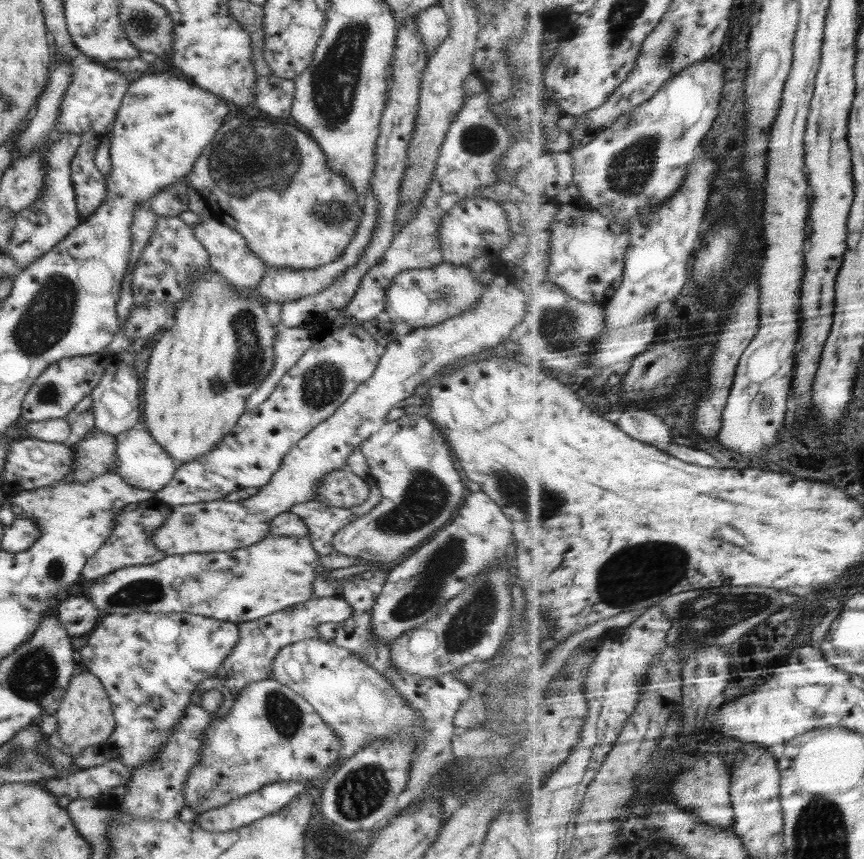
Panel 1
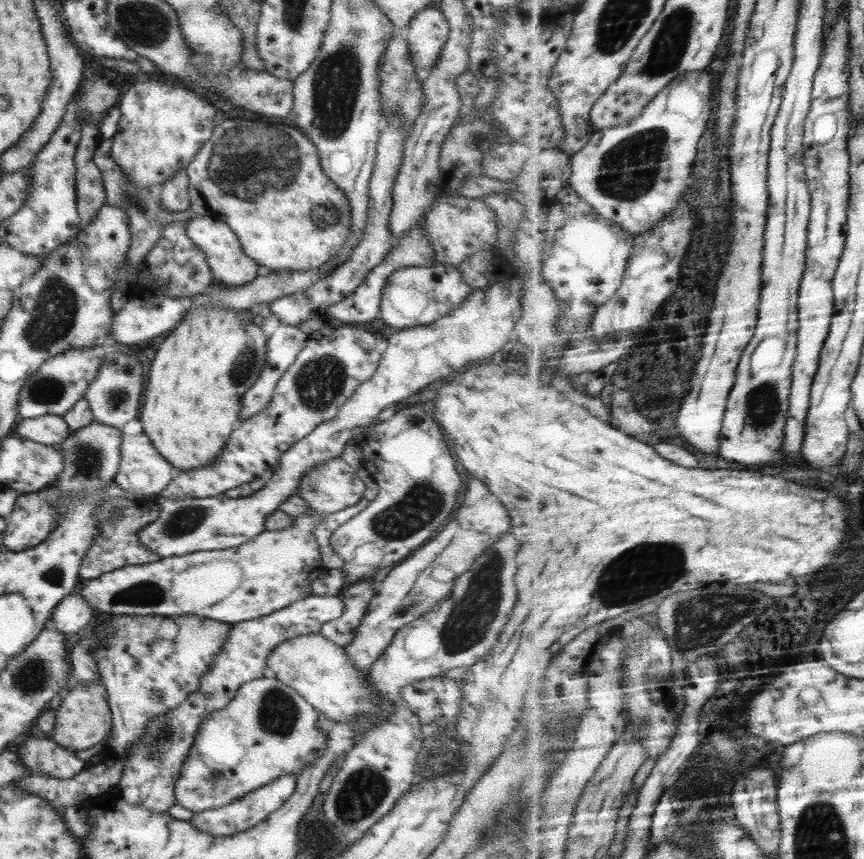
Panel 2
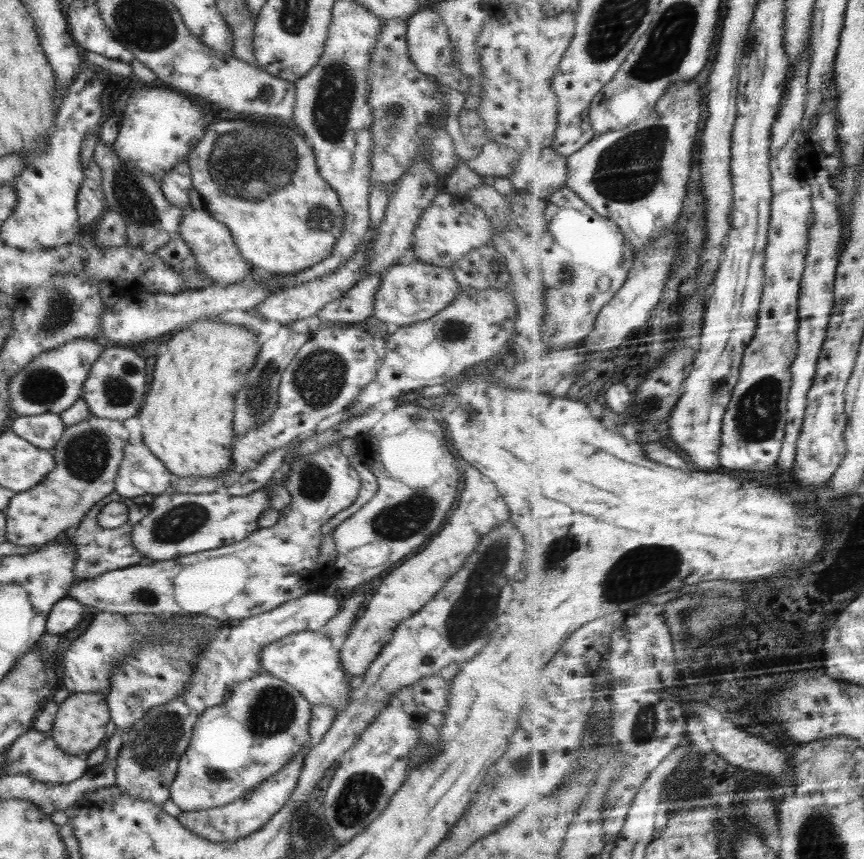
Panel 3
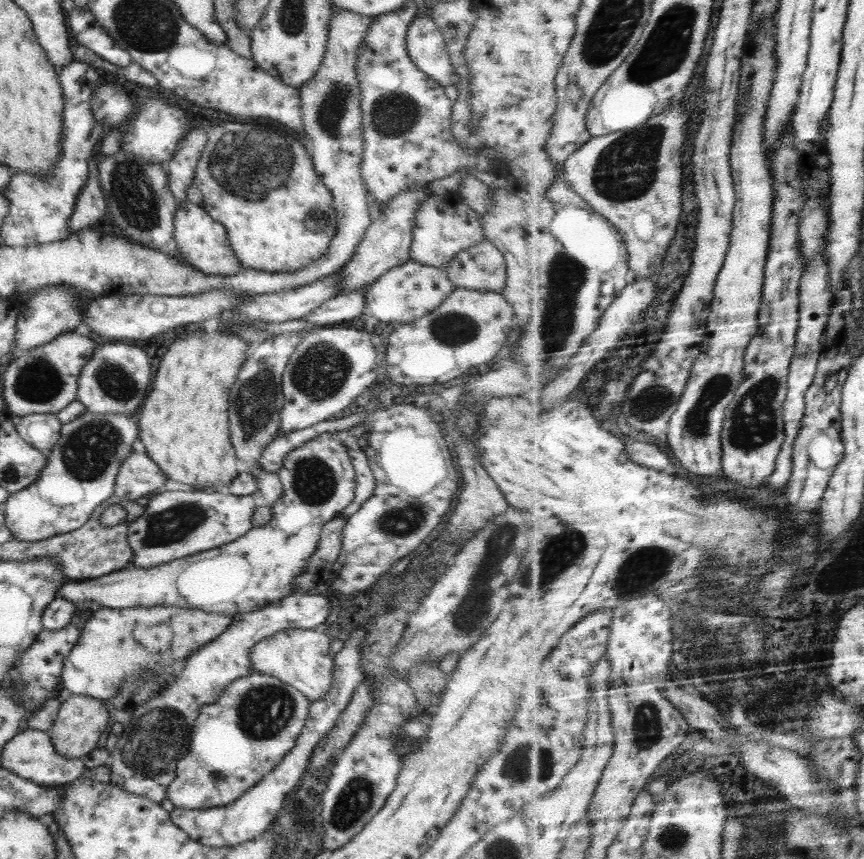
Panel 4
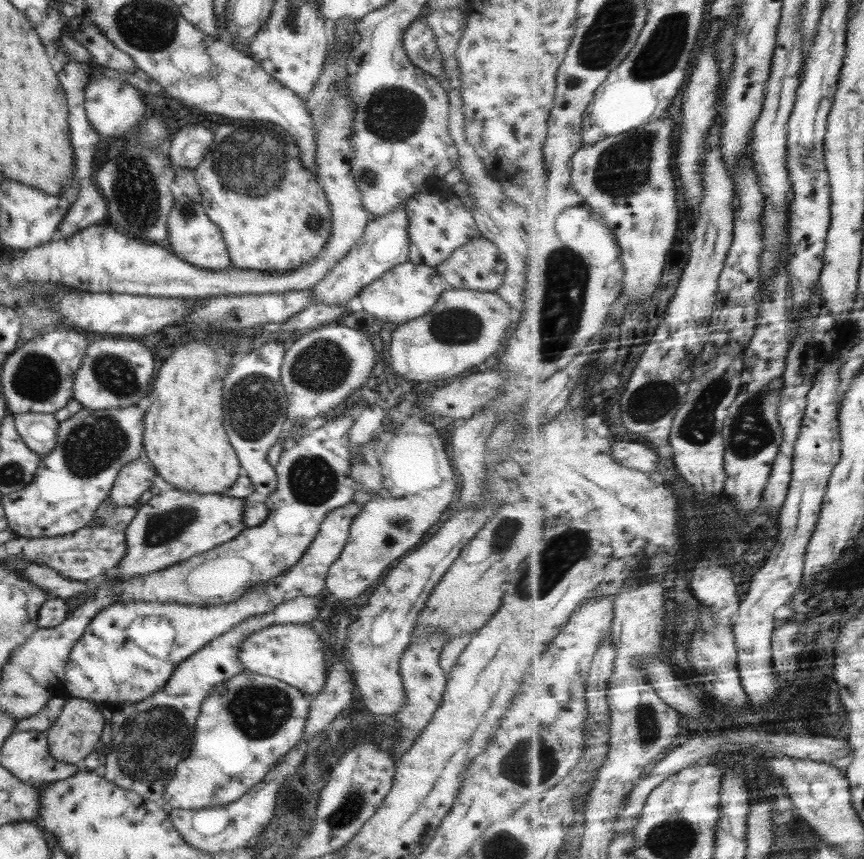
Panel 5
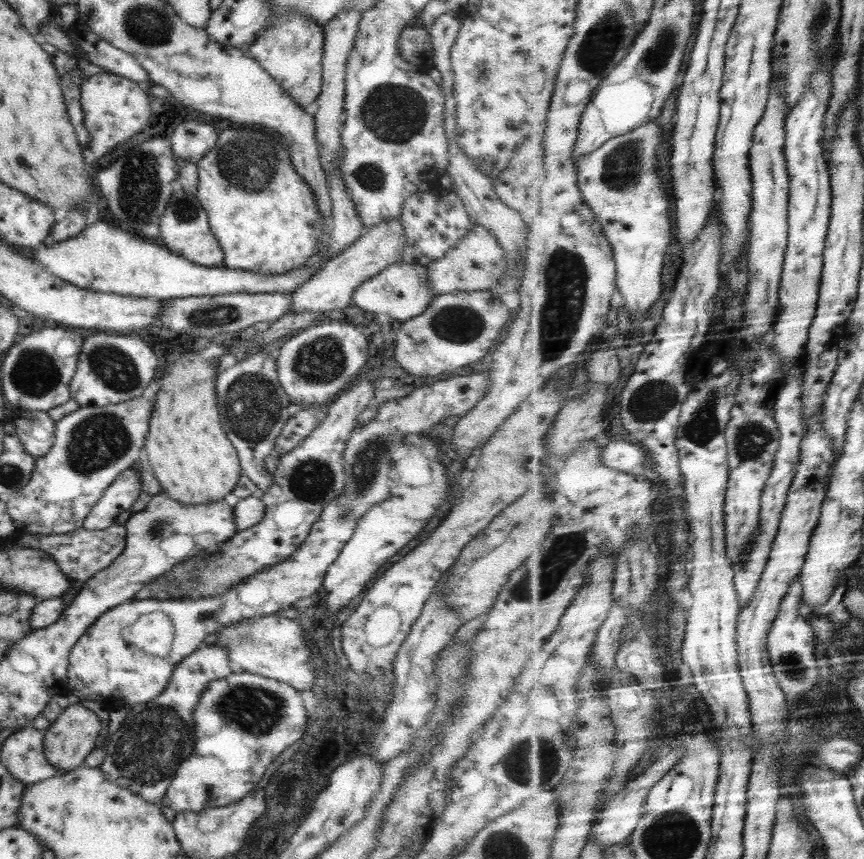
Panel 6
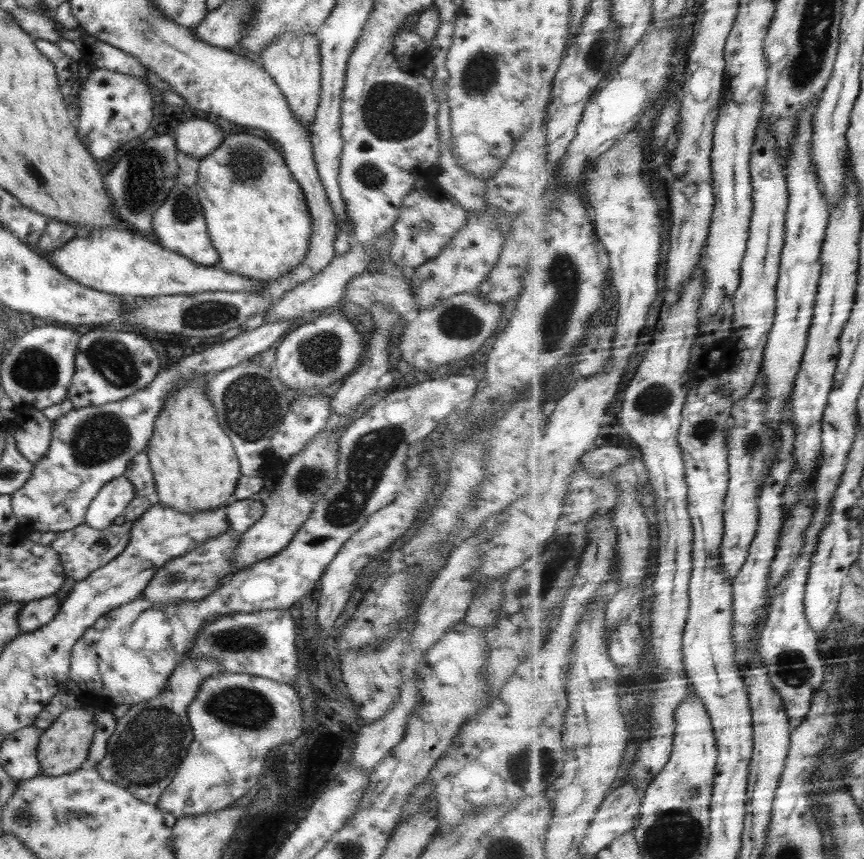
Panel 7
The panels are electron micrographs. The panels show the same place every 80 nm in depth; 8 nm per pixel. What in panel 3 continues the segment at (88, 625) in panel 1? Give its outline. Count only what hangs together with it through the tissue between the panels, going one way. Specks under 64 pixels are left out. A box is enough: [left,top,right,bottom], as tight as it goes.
[46,596,86,635]

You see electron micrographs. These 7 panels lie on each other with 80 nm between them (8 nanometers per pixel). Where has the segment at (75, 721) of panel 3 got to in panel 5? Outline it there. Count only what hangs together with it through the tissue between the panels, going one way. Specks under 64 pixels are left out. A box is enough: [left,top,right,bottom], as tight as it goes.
[47,696,108,764]

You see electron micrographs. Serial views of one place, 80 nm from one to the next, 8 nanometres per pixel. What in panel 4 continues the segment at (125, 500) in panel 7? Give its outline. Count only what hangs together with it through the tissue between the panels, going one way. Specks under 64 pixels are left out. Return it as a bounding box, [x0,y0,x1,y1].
[114,450,168,501]

